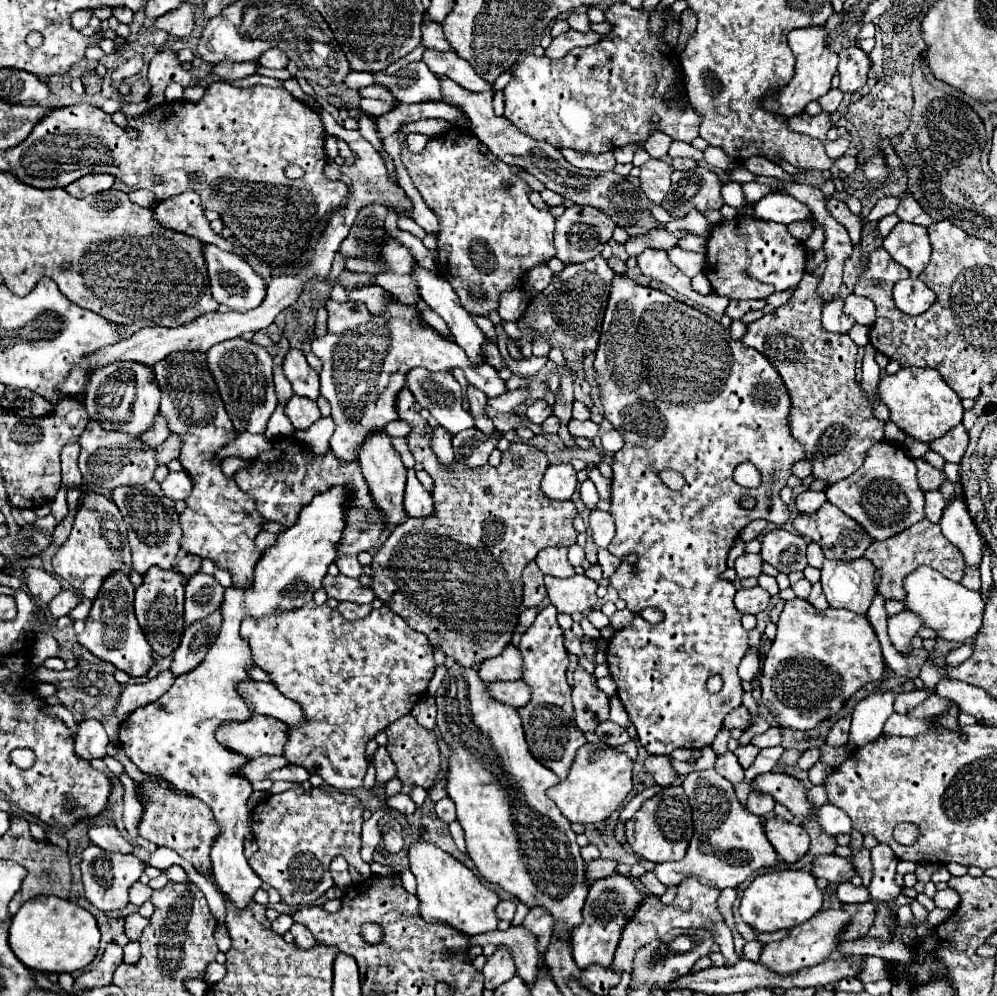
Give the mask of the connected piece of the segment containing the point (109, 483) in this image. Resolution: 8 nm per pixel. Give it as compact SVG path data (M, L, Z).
M89 421L85 431L79 437L81 455L79 455L79 469L83 473L85 485L93 485L99 491L107 493L119 485L143 485L153 479L153 471L157 469L157 449L147 447L139 435L129 433L115 433L101 429L95 421Z

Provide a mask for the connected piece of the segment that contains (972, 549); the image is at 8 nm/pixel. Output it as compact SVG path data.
M961 497L953 499L945 507L939 525L941 525L943 535L961 551L965 563L969 567L979 567L981 565L979 533Z

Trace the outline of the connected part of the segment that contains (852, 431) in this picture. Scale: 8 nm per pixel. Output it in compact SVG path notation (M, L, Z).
M805 275L785 305L773 309L771 313L765 313L761 319L747 325L747 333L743 335L741 341L747 347L761 351L781 375L791 399L791 409L789 409L791 435L805 449L805 459L811 463L811 477L825 481L827 485L833 485L855 473L865 461L867 451L875 443L885 439L883 437L885 423L873 417L873 411L869 409L869 403L859 389L859 383L855 381L857 345L851 341L849 335L829 333L821 325L823 301L815 295L817 285L819 285L819 277Z

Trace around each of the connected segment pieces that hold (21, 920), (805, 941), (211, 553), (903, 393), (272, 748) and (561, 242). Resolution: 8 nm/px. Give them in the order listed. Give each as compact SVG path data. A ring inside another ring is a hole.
M49 895L45 899L33 899L21 905L11 923L9 945L13 953L33 971L71 973L83 969L95 959L99 951L99 927L87 909L67 899Z
M833 897L833 905L831 909L815 915L813 919L801 924L801 934L797 936L797 929L791 931L791 935L783 941L777 941L777 943L769 943L763 947L761 951L761 957L759 957L759 963L767 969L773 969L775 973L781 973L781 975L789 975L789 973L795 973L799 969L805 969L809 965L817 965L821 961L825 961L833 949L833 945L839 941L837 939L837 933L843 931L843 927L849 923L849 915L843 911L843 903L837 901L837 897Z
M173 353L173 357L153 365L153 371L163 389L161 411L167 415L171 433L183 439L179 459L195 481L191 495L185 499L187 509L179 517L183 529L181 547L187 553L209 557L217 561L219 567L229 569L233 573L233 585L249 585L253 565L257 557L261 557L253 539L261 531L265 519L257 513L255 501L243 493L233 479L227 479L219 465L211 463L213 455L227 445L235 433L217 393L217 385L213 385L213 377L205 365L205 353Z
M901 367L893 375L879 381L879 401L889 407L891 421L917 441L931 443L943 437L949 429L963 421L963 405L959 395L947 385L937 369L931 367Z
M255 715L241 725L223 725L217 731L217 739L223 745L229 745L229 749L255 759L261 755L281 755L289 733L283 721Z
M573 205L555 221L557 257L563 263L577 263L577 261L593 259L593 257L597 257L601 253L601 245L611 239L613 231L615 231L615 221L607 213L603 213L603 211L595 209L595 207Z

